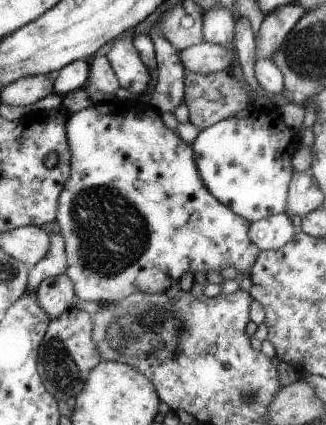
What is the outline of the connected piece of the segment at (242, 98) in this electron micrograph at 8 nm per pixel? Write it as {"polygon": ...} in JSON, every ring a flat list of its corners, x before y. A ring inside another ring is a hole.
{"polygon":[[229,70,208,74,184,71,184,96,182,102,188,109,188,121,197,129,205,129,218,121,233,117,243,108,250,108,248,89,235,79]]}

